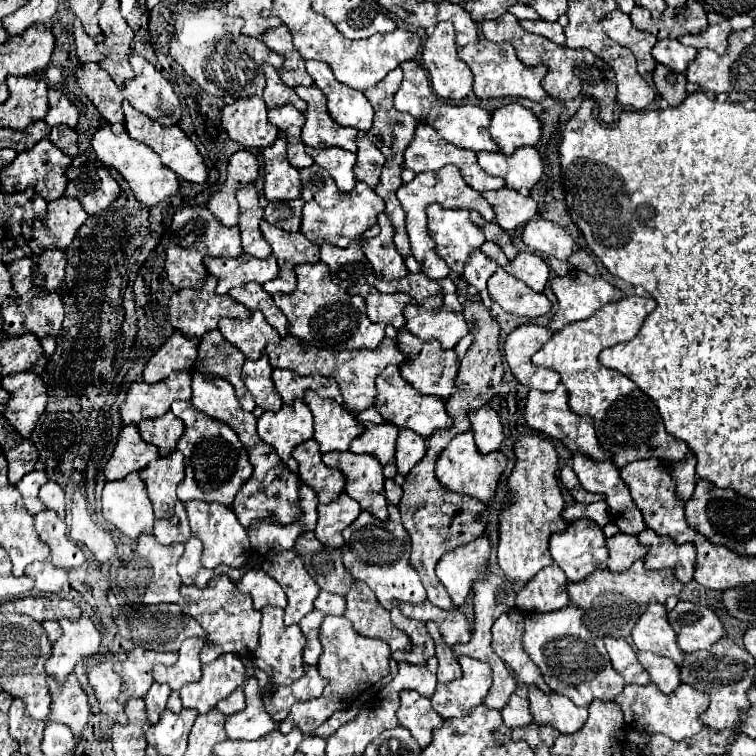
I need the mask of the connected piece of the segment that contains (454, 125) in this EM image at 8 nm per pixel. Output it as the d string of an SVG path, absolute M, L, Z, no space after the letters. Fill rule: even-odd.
M404 61L402 65L404 71L404 81L398 89L398 93L394 95L394 107L398 111L406 111L410 115L414 115L420 123L428 123L430 127L434 127L438 131L438 135L442 139L446 139L448 143L462 147L462 149L474 149L474 151L500 151L500 147L496 145L496 141L490 135L490 119L492 115L482 109L482 107L474 107L474 105L452 105L446 103L444 99L440 99L436 93L430 91L430 81L428 81L428 71L424 67L420 67L416 61Z

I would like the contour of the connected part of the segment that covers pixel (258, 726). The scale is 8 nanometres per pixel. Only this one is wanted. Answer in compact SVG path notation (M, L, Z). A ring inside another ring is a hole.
M256 677L248 679L248 683L244 685L244 695L246 695L246 709L226 719L228 739L258 739L276 729L276 723L266 713L262 703L262 691L258 687Z

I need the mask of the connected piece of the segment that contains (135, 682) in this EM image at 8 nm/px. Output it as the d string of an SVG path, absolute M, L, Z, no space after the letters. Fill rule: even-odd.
M148 649L130 651L128 659L118 667L118 673L124 679L126 693L132 697L144 697L148 687L154 683L152 667L158 663L160 665L176 663L176 653L158 653Z

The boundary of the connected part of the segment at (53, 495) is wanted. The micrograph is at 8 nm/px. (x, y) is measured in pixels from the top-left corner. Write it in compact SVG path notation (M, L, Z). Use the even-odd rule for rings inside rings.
M48 481L42 489L40 489L40 501L48 507L48 509L54 509L60 519L64 519L64 509L66 509L66 499L64 499L64 491L58 483L54 481Z

